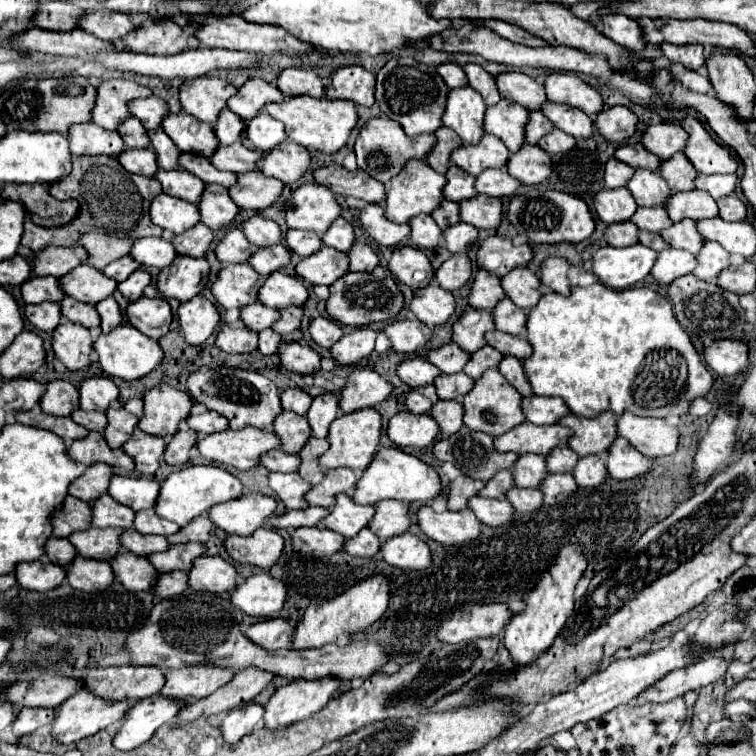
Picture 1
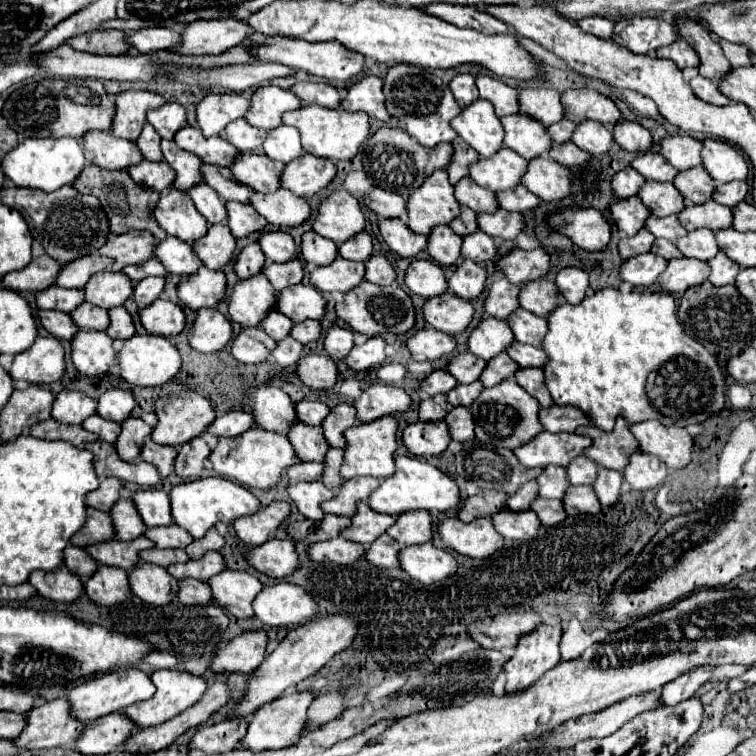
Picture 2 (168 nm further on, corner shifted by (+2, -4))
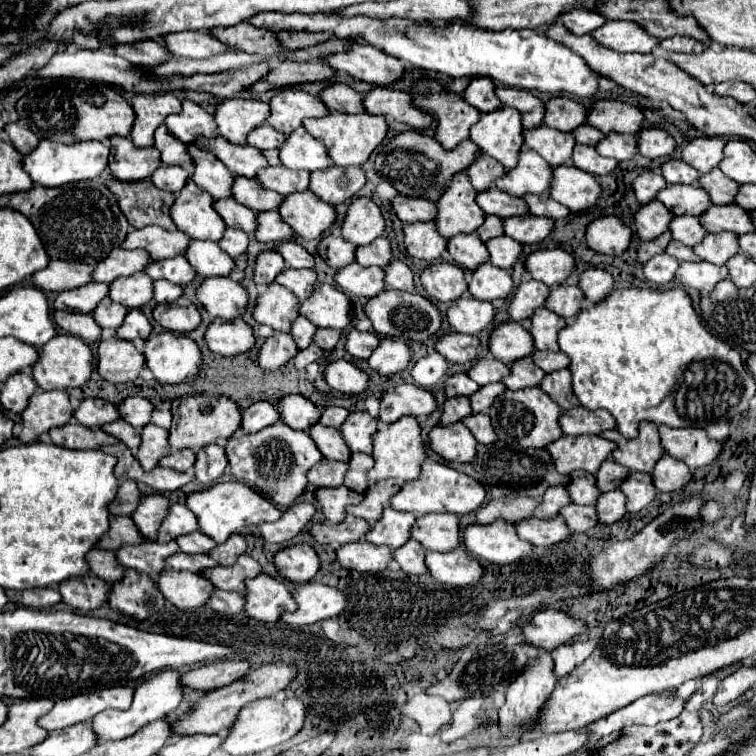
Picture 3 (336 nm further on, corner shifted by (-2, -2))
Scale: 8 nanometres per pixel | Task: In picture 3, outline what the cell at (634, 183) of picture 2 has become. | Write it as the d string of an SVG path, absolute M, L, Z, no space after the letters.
M645 171L633 181L633 191L639 203L649 203L663 187L667 187L667 181L655 173L655 171Z

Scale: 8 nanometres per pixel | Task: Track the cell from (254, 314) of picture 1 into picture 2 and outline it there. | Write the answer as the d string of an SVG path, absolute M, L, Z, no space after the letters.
M271 311L267 315L267 319L261 323L261 327L275 339L275 341L283 341L285 337L289 337L289 331L293 327L293 321L289 317L285 317L283 313Z

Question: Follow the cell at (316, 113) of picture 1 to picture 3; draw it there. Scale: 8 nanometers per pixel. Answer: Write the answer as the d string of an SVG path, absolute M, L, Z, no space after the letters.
M329 111L327 115L319 119L303 119L303 127L315 135L317 141L321 141L327 149L327 155L335 165L347 167L347 165L363 165L373 149L385 139L387 135L387 123L383 115L371 115L371 113L359 113L359 115L349 115L349 113L335 113Z

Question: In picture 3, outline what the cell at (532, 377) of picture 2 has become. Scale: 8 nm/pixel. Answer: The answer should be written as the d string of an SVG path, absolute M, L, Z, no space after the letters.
M567 369L561 371L553 371L547 373L539 385L555 403L559 403L559 407L571 409L577 407L579 401L575 401L575 395L571 395L571 373Z

